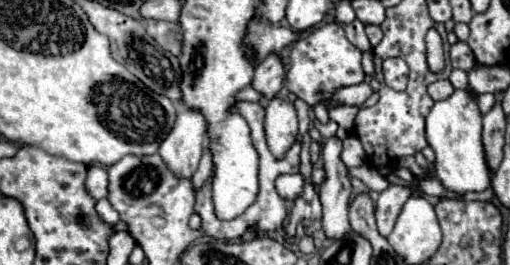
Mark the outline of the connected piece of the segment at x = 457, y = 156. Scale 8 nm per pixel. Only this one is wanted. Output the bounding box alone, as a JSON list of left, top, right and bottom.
[426,89,490,195]

